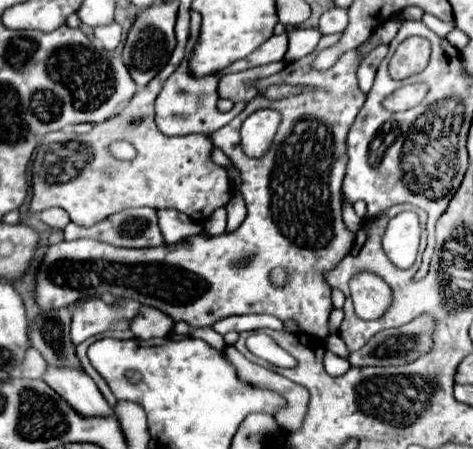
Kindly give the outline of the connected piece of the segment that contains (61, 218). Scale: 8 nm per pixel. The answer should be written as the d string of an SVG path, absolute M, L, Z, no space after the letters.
M47 208L41 212L41 222L45 222L47 226L51 226L55 230L63 230L69 224L69 216L61 208Z

